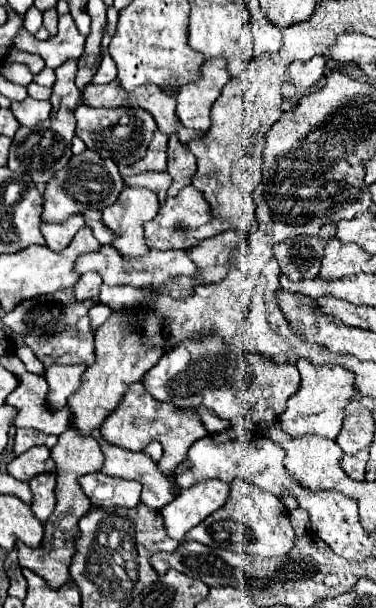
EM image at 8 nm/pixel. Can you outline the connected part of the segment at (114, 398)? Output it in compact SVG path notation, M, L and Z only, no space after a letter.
M111 315L95 333L95 363L83 373L81 389L67 399L67 407L71 409L71 429L59 435L57 445L51 449L51 459L57 467L57 505L53 511L53 519L45 523L45 537L41 547L31 549L23 541L17 541L19 549L19 565L41 575L51 587L61 587L69 581L69 563L75 553L75 537L77 537L77 521L91 509L91 501L79 487L79 477L85 473L97 473L103 467L103 451L93 439L93 431L101 429L107 415L115 411L127 389L141 381L143 375L161 359L165 351L151 349L145 345L145 339L131 327L125 315Z

